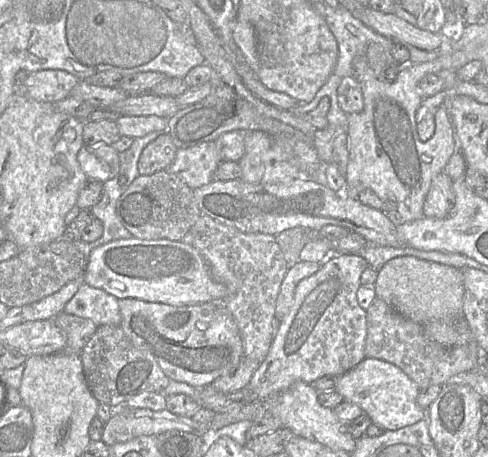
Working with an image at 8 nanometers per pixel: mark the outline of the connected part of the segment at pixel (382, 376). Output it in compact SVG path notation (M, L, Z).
M365 357L354 368L338 377L335 391L344 400L361 407L372 424L384 430L398 430L427 416L427 410L417 403L418 385L399 367L384 360Z

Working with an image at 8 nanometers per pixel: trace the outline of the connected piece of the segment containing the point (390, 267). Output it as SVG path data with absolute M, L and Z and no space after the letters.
M400 256L386 262L378 271L374 289L376 298L385 301L405 318L421 324L432 340L447 347L470 340L470 330L463 316L464 280L460 269L413 256Z

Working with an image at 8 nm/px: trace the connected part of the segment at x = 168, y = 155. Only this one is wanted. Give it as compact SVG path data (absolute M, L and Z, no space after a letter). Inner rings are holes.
M162 134L142 151L137 168L139 175L146 176L169 167L178 149L167 134Z

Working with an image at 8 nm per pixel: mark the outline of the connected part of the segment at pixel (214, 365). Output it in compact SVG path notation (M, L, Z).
M123 298L119 299L118 304L122 317L120 327L126 336L135 347L152 354L165 375L172 380L203 387L211 384L216 378L233 371L244 356L239 328L232 314L222 302L173 306L134 298Z

